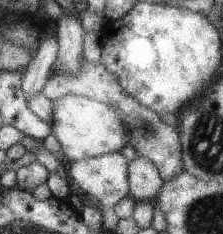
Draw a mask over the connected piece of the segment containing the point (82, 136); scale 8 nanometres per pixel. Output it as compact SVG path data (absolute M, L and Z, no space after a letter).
M65 95L53 101L51 133L61 143L61 154L68 164L85 157L120 152L128 143L128 127L120 119L121 114L95 99L79 95Z

